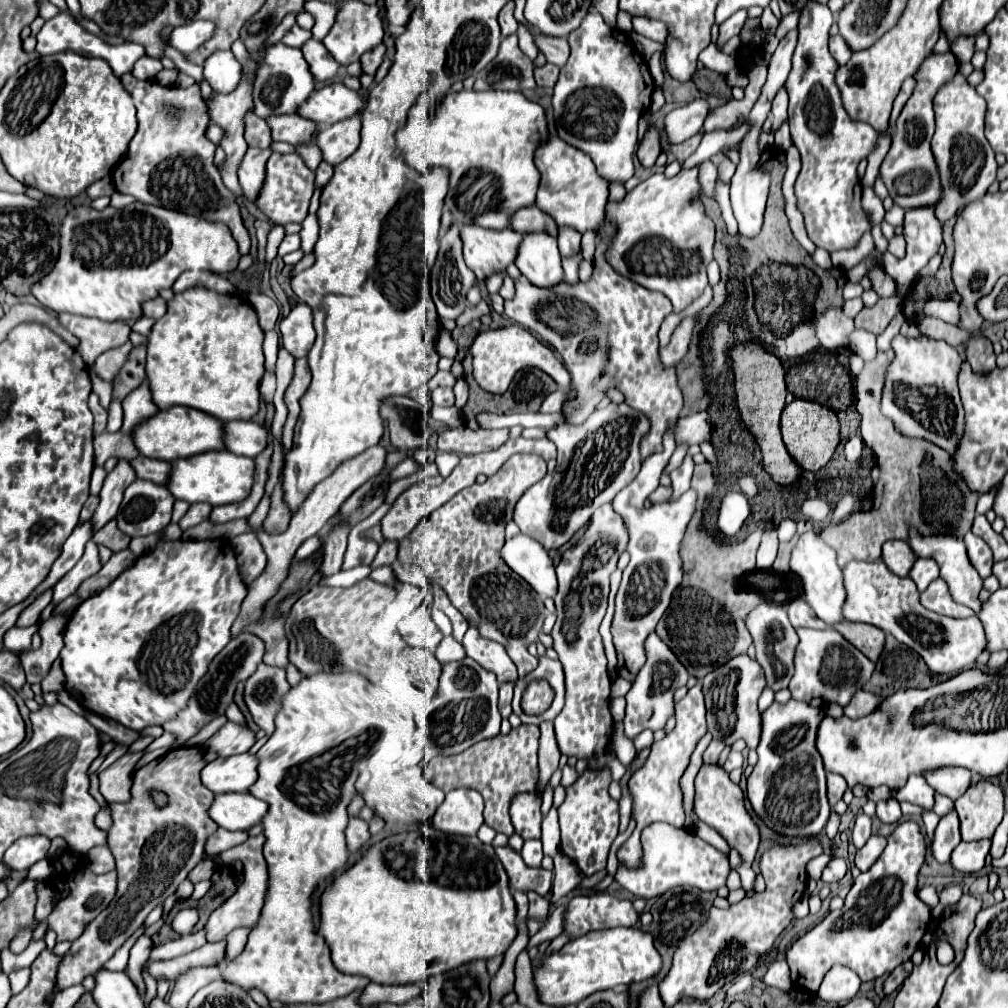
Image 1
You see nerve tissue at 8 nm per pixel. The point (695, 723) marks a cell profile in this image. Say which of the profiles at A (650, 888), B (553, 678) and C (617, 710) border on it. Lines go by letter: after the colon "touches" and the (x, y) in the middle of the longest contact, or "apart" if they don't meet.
A: touches (640, 841)
B: apart
C: apart

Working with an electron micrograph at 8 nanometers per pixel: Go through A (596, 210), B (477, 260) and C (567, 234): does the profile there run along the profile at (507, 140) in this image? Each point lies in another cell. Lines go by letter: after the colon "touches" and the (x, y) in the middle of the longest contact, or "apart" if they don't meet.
A: touches (538, 169)
B: touches (484, 227)
C: apart

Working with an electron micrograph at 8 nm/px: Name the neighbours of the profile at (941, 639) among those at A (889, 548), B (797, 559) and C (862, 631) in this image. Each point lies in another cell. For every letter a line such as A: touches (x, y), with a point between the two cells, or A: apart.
A: touches (892, 570)
B: touches (845, 593)
C: touches (868, 624)

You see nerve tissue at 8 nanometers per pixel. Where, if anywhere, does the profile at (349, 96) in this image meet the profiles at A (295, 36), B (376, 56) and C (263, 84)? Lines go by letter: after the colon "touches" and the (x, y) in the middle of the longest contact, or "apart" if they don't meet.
A: apart
B: apart
C: touches (305, 100)

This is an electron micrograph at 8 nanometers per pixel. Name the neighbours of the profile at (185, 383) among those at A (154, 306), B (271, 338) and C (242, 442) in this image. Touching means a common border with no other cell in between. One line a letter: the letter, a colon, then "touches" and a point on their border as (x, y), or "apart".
A: touches (165, 311)
B: touches (263, 352)
C: touches (238, 419)

